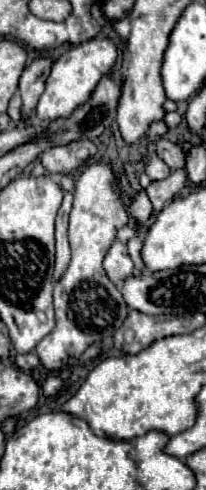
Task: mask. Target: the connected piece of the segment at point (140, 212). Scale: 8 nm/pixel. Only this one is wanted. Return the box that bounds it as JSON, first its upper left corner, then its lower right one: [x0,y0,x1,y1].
[128,189,152,224]

